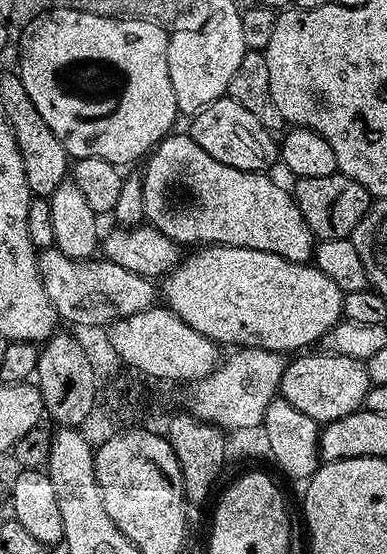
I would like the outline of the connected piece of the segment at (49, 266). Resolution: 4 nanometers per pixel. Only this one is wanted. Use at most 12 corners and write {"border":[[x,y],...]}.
{"border":[[38,254],[63,323],[106,328],[155,305],[115,262]]}

